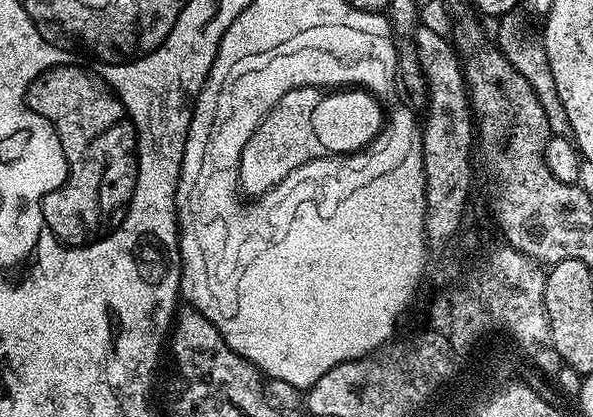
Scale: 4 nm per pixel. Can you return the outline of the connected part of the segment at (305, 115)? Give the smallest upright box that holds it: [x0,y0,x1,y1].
[239,86,330,198]

